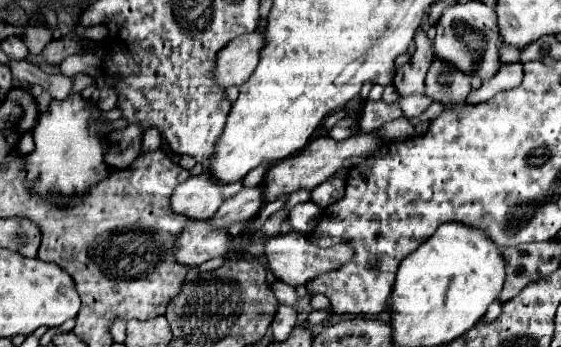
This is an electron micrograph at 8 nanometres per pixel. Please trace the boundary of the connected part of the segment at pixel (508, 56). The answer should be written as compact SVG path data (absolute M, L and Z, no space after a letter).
M501 45L501 65L507 65L507 63L517 63L519 61L519 55L521 51L509 47L509 45Z

